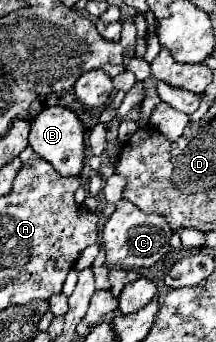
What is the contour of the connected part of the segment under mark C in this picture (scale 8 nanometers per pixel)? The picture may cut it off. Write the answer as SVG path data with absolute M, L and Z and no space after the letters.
M122 199L116 203L116 211L110 215L102 229L102 237L106 241L106 263L120 269L142 269L152 267L170 251L170 239L174 231L170 229L164 215L158 213L142 213L136 205Z

